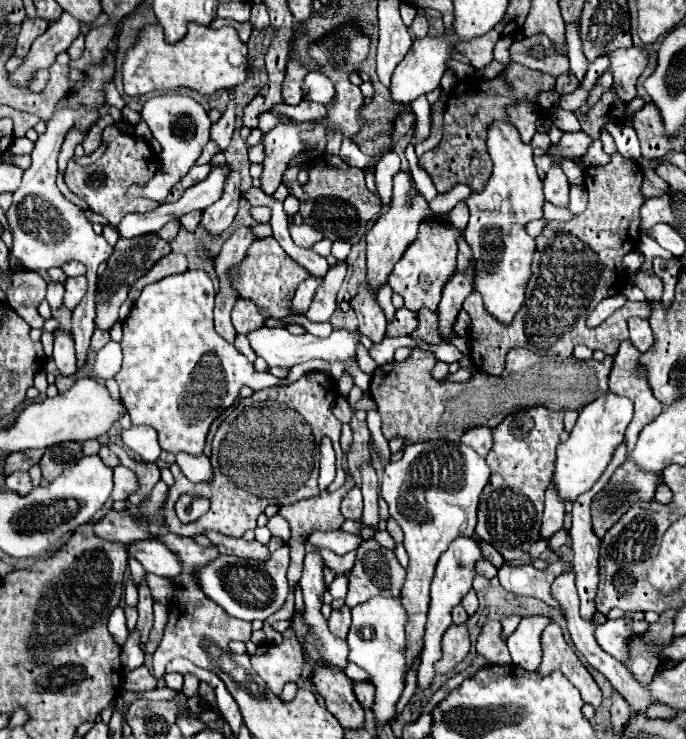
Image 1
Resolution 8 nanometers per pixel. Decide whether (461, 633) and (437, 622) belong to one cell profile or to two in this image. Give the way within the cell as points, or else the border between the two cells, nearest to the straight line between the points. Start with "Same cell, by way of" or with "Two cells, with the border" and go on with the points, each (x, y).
Two cells, with the border (437, 675), (435, 665), (443, 656), (441, 641), (446, 630), (453, 623)

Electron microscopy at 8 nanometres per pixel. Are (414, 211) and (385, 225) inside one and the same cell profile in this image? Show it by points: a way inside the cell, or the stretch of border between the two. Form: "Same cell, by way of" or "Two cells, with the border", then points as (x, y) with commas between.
Same cell, by way of (400, 219)

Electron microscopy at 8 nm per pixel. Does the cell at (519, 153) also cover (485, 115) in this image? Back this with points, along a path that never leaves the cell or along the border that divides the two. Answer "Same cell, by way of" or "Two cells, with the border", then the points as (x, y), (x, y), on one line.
Two cells, with the border (473, 193), (484, 191), (493, 172), (493, 162), (487, 149), (488, 130), (498, 120), (509, 121)

